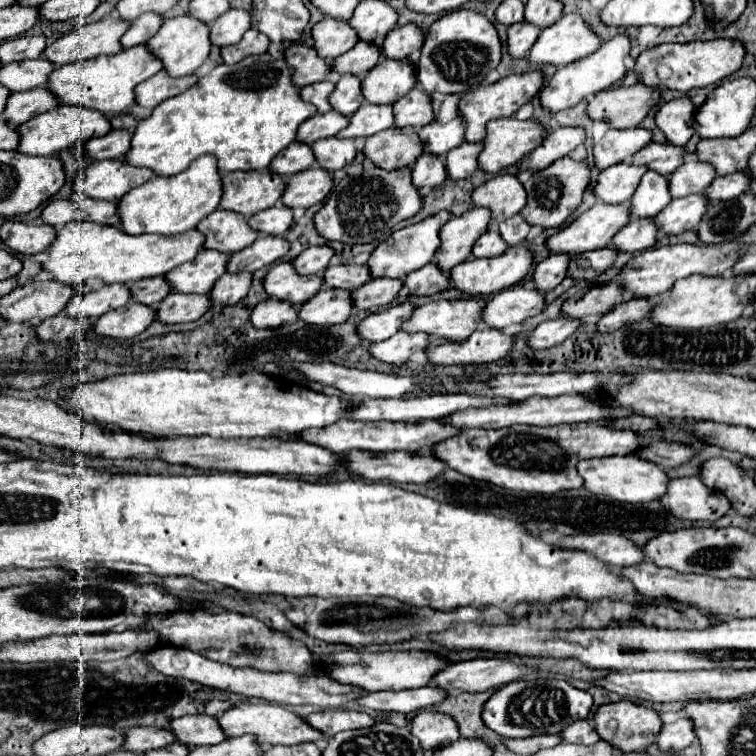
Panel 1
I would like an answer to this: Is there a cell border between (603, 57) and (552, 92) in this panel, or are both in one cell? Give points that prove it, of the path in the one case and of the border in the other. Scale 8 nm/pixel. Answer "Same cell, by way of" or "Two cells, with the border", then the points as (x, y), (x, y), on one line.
Same cell, by way of (562, 80), (557, 93)

